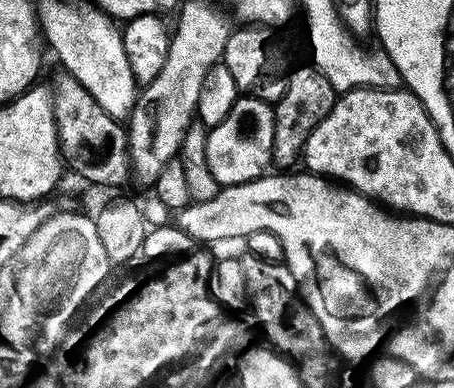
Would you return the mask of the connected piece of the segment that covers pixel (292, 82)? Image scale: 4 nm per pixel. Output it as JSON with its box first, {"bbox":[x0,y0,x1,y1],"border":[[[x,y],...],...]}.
{"bbox":[273,66,339,170],"border":[[[312,66],[297,68],[288,73],[285,81],[285,89],[280,100],[276,101],[273,110],[275,122],[275,134],[273,135],[273,164],[278,169],[289,170],[293,163],[302,159],[305,151],[305,143],[319,122],[337,101],[339,93],[331,86],[331,82],[319,69]]]}

